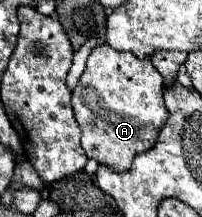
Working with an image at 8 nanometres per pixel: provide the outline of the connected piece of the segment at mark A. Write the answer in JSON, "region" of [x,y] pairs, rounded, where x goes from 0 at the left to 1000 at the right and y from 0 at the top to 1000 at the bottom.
{"region":[[[525,198],[455,226],[426,318],[356,419],[356,502],[376,521],[376,558],[406,585],[406,677],[426,714],[485,751],[545,760],[574,788],[624,788],[653,760],[673,705],[703,705],[762,668],[782,641],[782,594],[832,539],[832,502],[812,484],[812,373],[752,281],[545,226]]]}

